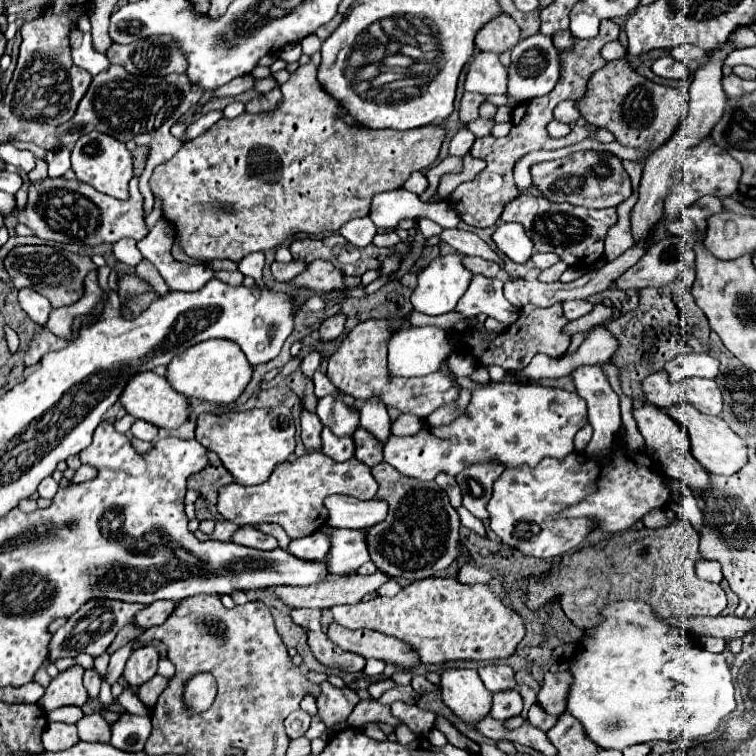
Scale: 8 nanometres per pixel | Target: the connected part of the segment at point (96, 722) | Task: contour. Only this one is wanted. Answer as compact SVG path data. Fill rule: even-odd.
M86 715L78 723L78 733L82 741L98 741L98 743L108 743L110 741L110 723L102 715Z

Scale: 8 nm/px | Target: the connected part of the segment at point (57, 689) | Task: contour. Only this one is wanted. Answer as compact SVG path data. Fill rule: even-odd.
M80 665L60 673L52 683L48 685L46 693L38 701L39 706L48 713L64 705L76 705L82 707L88 701L88 693L82 685L84 669Z

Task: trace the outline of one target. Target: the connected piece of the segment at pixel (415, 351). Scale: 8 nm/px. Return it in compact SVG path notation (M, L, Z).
M406 327L392 335L388 343L388 373L392 377L418 377L440 371L448 361L452 349L448 345L448 331L440 327Z

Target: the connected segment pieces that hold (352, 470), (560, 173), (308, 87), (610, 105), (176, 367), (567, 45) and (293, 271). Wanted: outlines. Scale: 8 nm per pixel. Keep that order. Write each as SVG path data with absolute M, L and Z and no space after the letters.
M314 451L307 452L296 461L288 461L276 467L268 483L256 487L230 483L226 487L220 487L216 509L226 521L232 521L238 527L278 523L290 535L290 539L300 539L314 533L326 523L324 499L328 495L350 495L358 497L360 501L366 501L372 499L374 493L376 493L376 481L368 465L364 465L358 459L336 463L334 459L328 459L328 455Z
M584 151L574 153L564 159L544 161L530 167L532 185L536 185L542 195L552 203L572 203L580 207L618 207L632 195L632 183L622 167L622 161L612 153Z
M310 61L306 65L300 65L290 75L290 79L282 85L282 103L278 105L276 111L256 113L256 115L244 111L236 119L220 119L218 123L212 125L212 129L208 129L200 137L184 143L170 161L158 165L152 173L150 187L152 187L154 197L160 197L164 201L162 217L168 219L174 225L176 233L180 235L180 245L184 247L184 251L190 257L202 259L202 261L230 259L230 261L238 263L248 253L274 249L296 233L316 235L316 233L324 233L324 231L328 231L328 233L338 231L350 219L366 217L370 213L370 203L372 203L374 195L384 193L384 191L392 191L392 189L400 189L404 185L404 181L410 177L410 173L428 169L436 161L436 157L440 153L440 147L442 147L442 141L446 137L446 129L440 127L440 125L428 125L428 127L420 127L420 129L412 129L412 131L362 131L360 127L354 127L354 125L346 123L342 117L346 117L346 111L332 97L328 97L328 93L320 87L320 83L316 79L316 65Z
M616 59L616 61L610 61L608 65L604 65L602 69L598 69L598 71L590 77L586 95L576 101L576 109L580 111L580 117L582 117L586 123L590 123L590 125L594 125L594 127L608 129L608 131L616 137L616 141L618 141L620 145L656 151L662 143L666 143L666 141L672 137L672 133L674 133L676 127L680 125L680 119L684 117L685 111L688 111L688 99L682 95L680 89L652 83L652 81L648 81L646 77L638 75L638 73L630 67L630 63L628 63L626 59Z
M208 339L208 343L198 343L190 347L188 351L172 359L166 373L166 379L178 393L220 405L236 401L250 383L250 377L252 377L252 365L248 363L246 355L240 351L236 343L226 339Z
M559 31L554 35L553 38L554 46L560 51L568 51L568 49L572 49L574 47L574 41L572 41L572 37L570 37L569 31Z
M274 261L272 263L272 273L274 273L274 279L276 281L290 281L296 275L300 275L306 267L308 267L308 263L296 263L296 261L278 263L278 261Z

